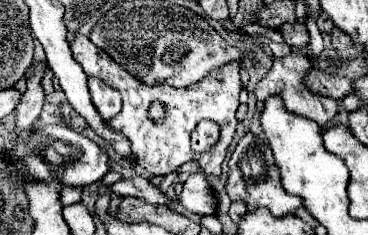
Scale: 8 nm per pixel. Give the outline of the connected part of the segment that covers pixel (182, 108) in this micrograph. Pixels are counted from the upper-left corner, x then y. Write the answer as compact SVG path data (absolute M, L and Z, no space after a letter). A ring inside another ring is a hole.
M76 34L74 40L70 42L70 48L72 48L76 62L84 68L84 72L88 72L88 76L100 78L102 82L106 82L108 86L112 86L114 90L118 90L122 94L122 100L124 100L122 112L116 118L108 120L108 124L114 130L122 132L130 140L132 152L138 160L138 164L148 174L166 176L166 174L176 172L184 162L190 162L190 160L198 160L206 174L212 174L212 176L222 174L222 162L226 158L226 150L228 150L232 136L236 132L236 108L238 108L240 90L242 90L238 62L216 68L208 76L204 76L204 80L198 80L192 86L178 90L178 88L172 88L166 84L146 86L142 80L136 80L120 64L116 64L102 48L92 44L88 36ZM152 102L164 104L164 108L168 112L168 116L164 120L160 120L160 122L150 120L148 110L150 110ZM204 118L210 118L220 126L220 138L218 138L218 144L212 150L208 150L208 154L196 154L190 148L190 132Z

